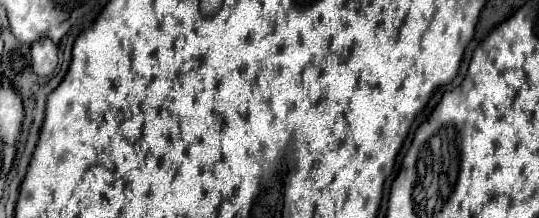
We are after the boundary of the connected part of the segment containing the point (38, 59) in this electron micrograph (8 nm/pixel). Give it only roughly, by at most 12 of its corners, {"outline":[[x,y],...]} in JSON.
{"outline":[[50,39],[32,45],[32,69],[46,77],[58,65]]}

